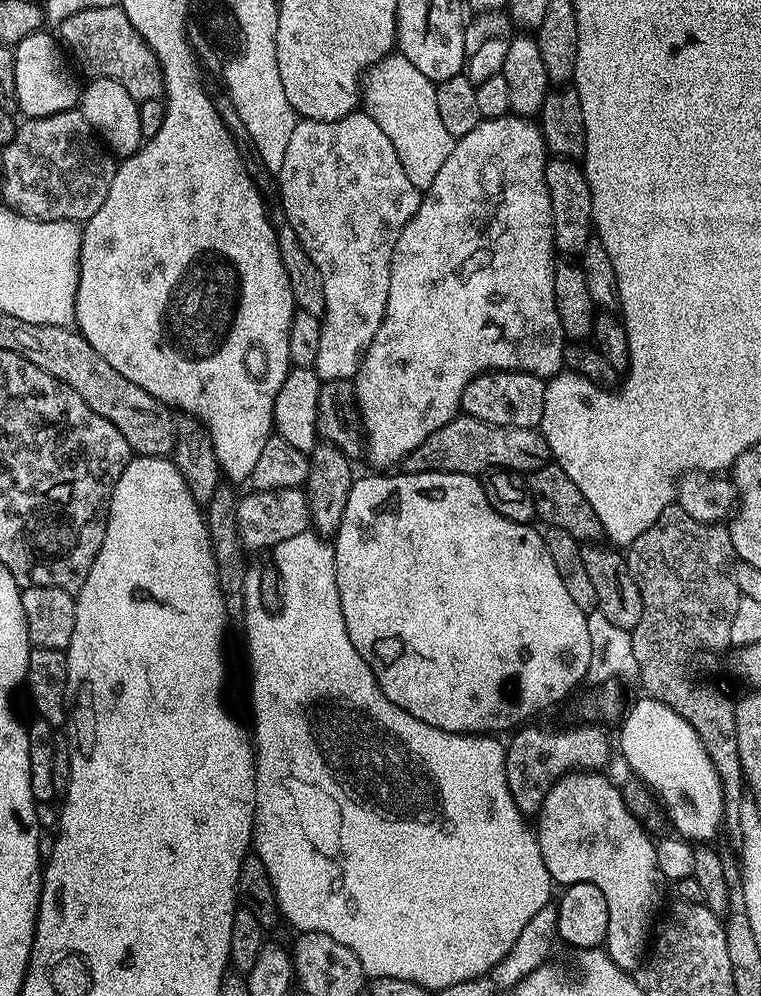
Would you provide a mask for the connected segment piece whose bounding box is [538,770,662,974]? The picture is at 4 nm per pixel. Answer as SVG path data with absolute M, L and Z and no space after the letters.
M596 770L569 772L553 782L552 787L545 791L544 802L538 813L540 853L546 862L546 870L557 885L590 882L598 886L598 890L602 890L602 895L606 897L606 906L610 910L607 954L623 972L632 974L635 973L635 968L639 964L641 967L646 960L646 945L653 931L652 911L660 900L662 877L658 870L658 854L653 837L630 812L626 802L623 801L621 789L600 775L604 774Z

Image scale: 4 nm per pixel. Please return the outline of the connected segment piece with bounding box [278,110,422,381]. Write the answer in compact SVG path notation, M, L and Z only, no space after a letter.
M357 110L348 116L343 116L337 120L306 120L297 119L294 130L290 134L290 142L286 142L286 154L282 158L282 166L278 173L278 196L284 205L284 213L288 219L288 224L296 228L298 238L314 266L318 266L318 274L322 274L322 282L326 286L326 306L324 315L320 321L320 341L318 342L318 358L314 365L316 373L321 381L325 380L352 380L356 371L360 369L360 362L364 358L364 351L370 346L374 334L384 317L386 310L386 298L390 294L390 262L394 254L394 246L398 242L398 234L414 218L422 199L421 189L406 178L406 170L402 170L402 162L398 162L398 150L394 150L394 142L386 138L386 133L378 122L364 110Z

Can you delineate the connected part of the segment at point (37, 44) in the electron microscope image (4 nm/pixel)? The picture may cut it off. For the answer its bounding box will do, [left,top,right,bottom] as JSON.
[14,30,78,118]

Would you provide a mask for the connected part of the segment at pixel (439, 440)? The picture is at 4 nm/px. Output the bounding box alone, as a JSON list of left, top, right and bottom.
[402,414,552,477]

